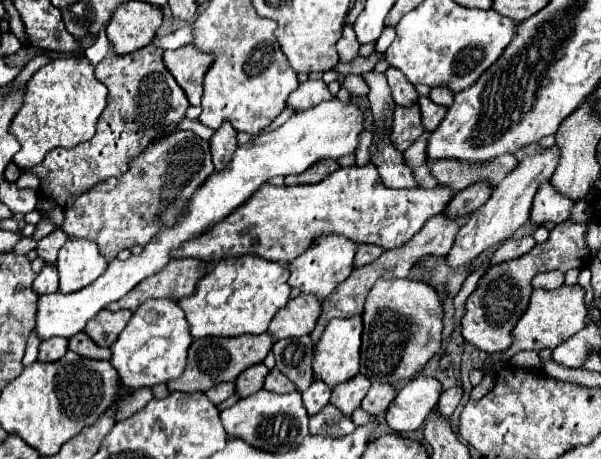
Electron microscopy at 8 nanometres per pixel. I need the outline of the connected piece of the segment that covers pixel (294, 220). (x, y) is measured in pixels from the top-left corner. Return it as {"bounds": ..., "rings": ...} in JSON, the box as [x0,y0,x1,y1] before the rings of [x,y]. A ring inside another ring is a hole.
{"bounds":[170,163,452,265],"rings":[[[372,163],[364,167],[340,167],[314,185],[258,187],[238,211],[232,211],[222,223],[212,225],[202,235],[182,243],[182,247],[174,249],[170,255],[200,261],[258,255],[286,265],[306,251],[312,239],[322,233],[344,235],[358,245],[372,243],[384,249],[394,249],[408,243],[430,217],[442,213],[450,197],[452,191],[442,185],[434,189],[416,187],[414,191],[390,191],[388,187],[382,187],[378,169]],[[242,233],[246,233],[246,237],[240,237]]]}

